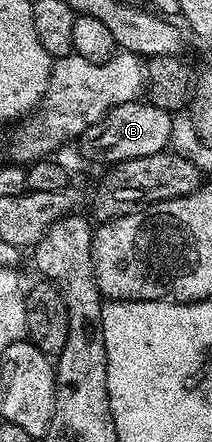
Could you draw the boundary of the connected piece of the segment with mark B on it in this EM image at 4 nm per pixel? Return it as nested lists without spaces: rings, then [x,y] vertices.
[[[148,100],[128,101],[111,110],[99,123],[87,126],[79,138],[79,148],[86,158],[94,157],[97,161],[109,161],[108,163],[163,153],[170,148],[173,117],[174,114],[170,110]]]

